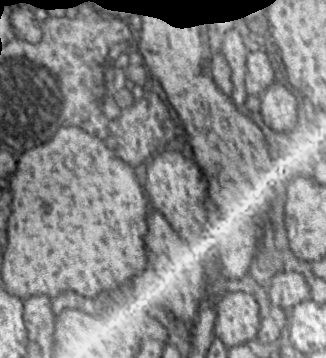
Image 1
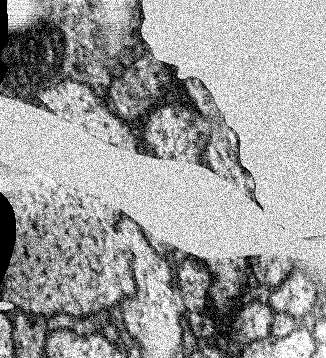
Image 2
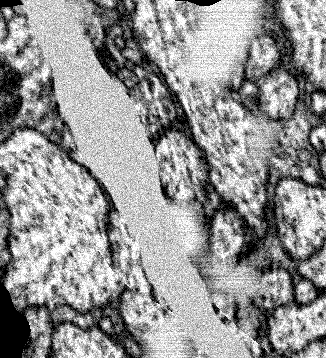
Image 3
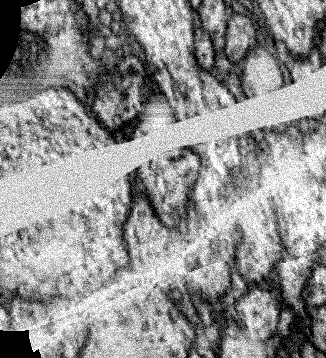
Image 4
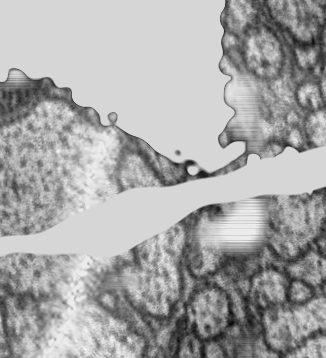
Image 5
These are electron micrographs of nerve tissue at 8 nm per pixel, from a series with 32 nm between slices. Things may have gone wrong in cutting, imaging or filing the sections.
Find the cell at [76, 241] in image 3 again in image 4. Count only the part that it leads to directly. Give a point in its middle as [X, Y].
[46, 158]

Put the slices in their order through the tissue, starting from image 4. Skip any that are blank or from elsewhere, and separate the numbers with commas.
4, 2, 5, 3, 1

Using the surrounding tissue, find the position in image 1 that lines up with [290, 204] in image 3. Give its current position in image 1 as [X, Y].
[301, 204]

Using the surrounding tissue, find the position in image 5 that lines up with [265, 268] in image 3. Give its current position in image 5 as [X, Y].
[254, 268]

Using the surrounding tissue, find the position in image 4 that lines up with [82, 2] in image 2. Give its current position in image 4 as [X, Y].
[65, 9]

